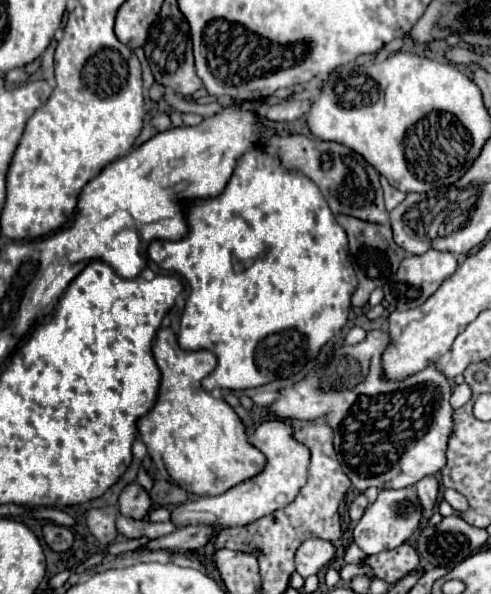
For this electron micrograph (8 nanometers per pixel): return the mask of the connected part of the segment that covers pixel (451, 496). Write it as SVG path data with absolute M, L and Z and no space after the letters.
M445 488L443 490L443 498L451 504L451 508L455 508L455 510L467 510L467 500L463 498L463 494L459 494L457 490L453 490L453 488Z

